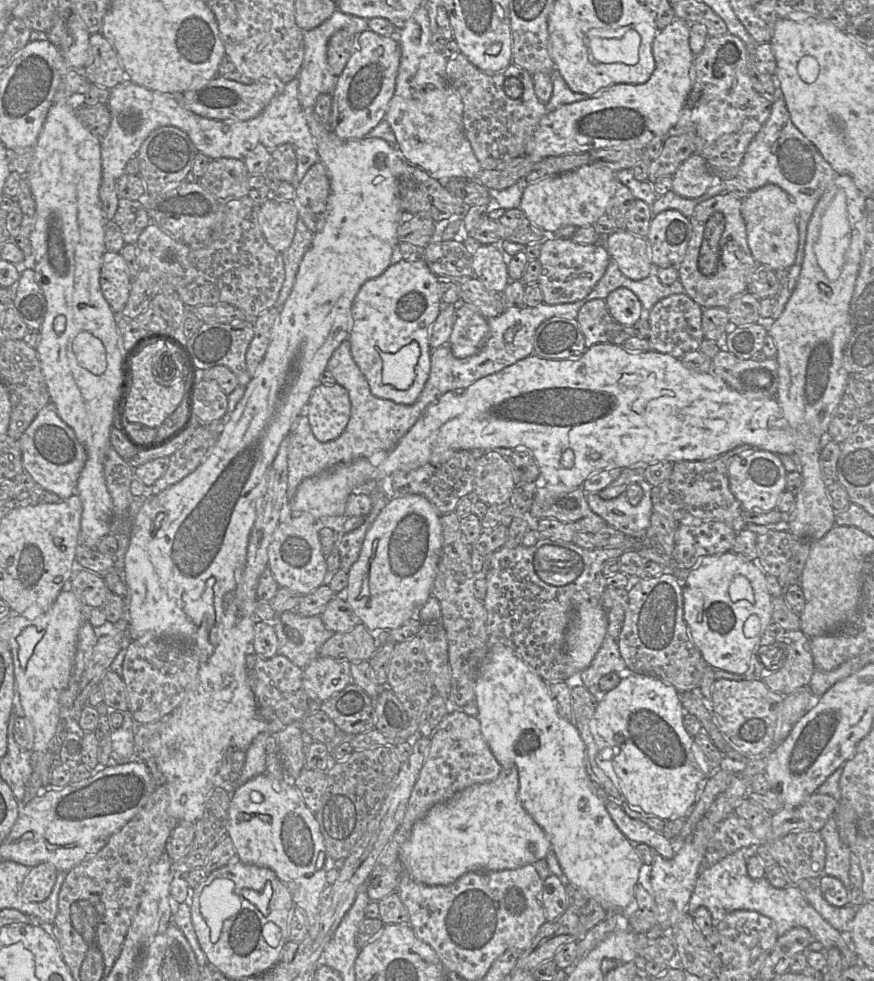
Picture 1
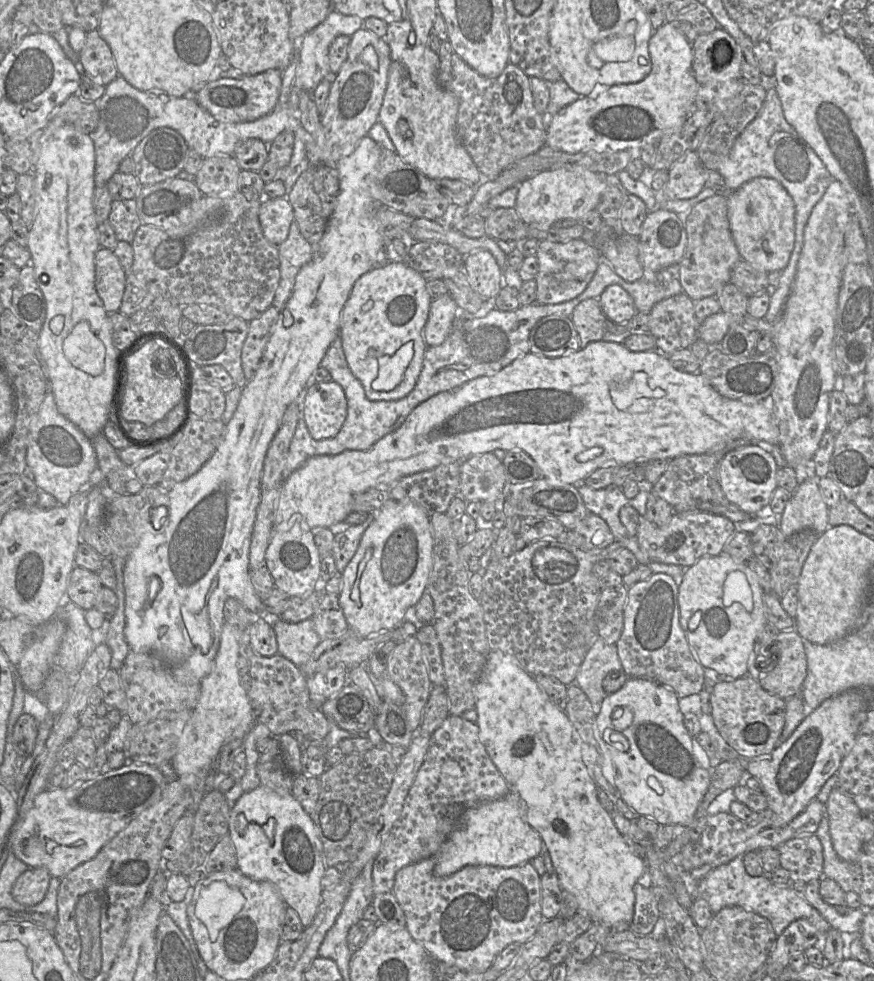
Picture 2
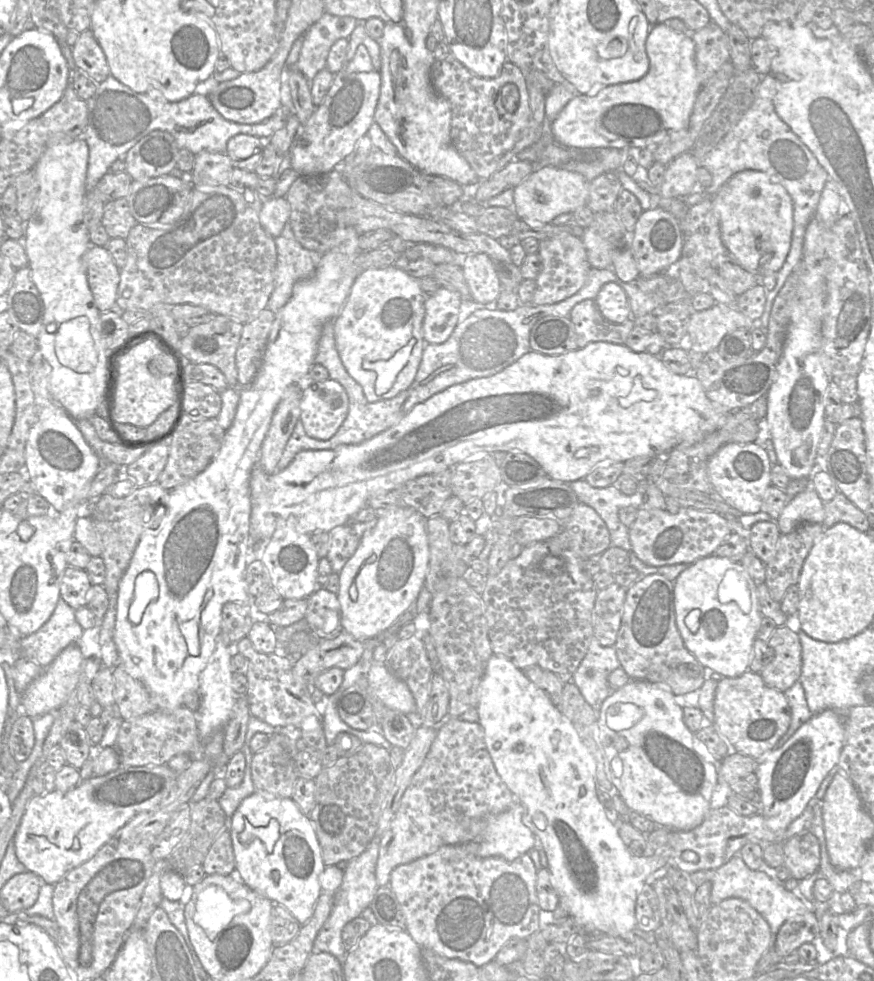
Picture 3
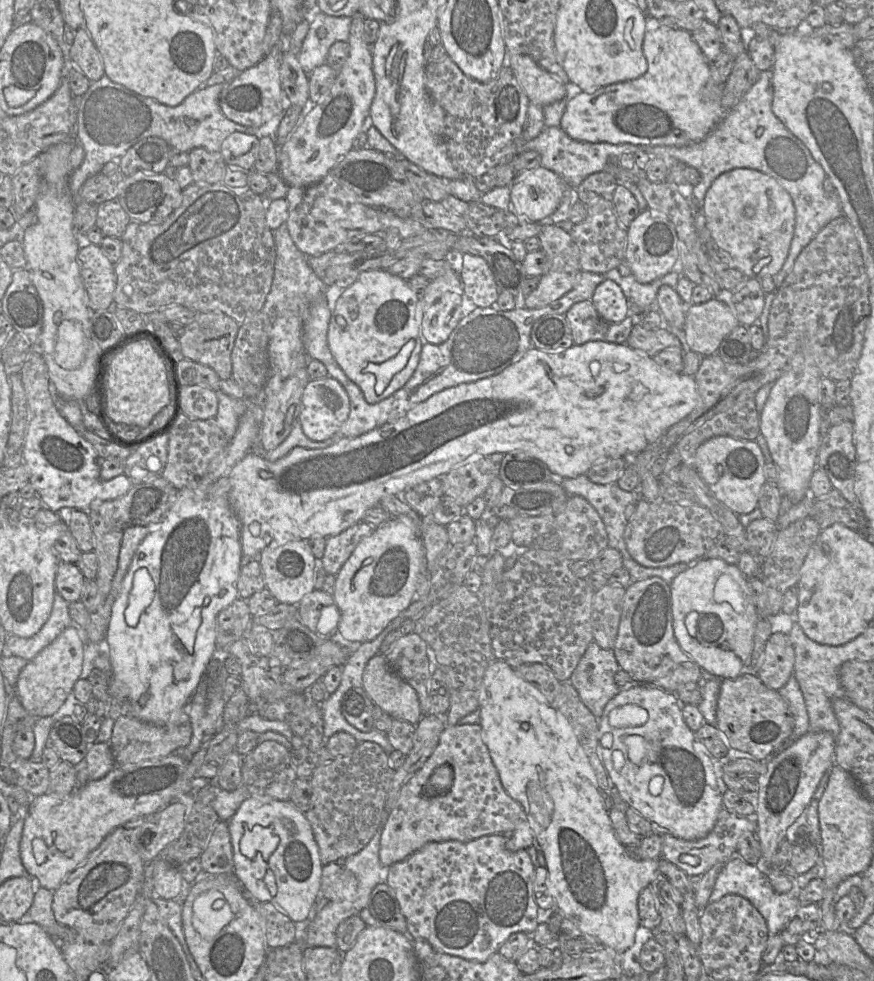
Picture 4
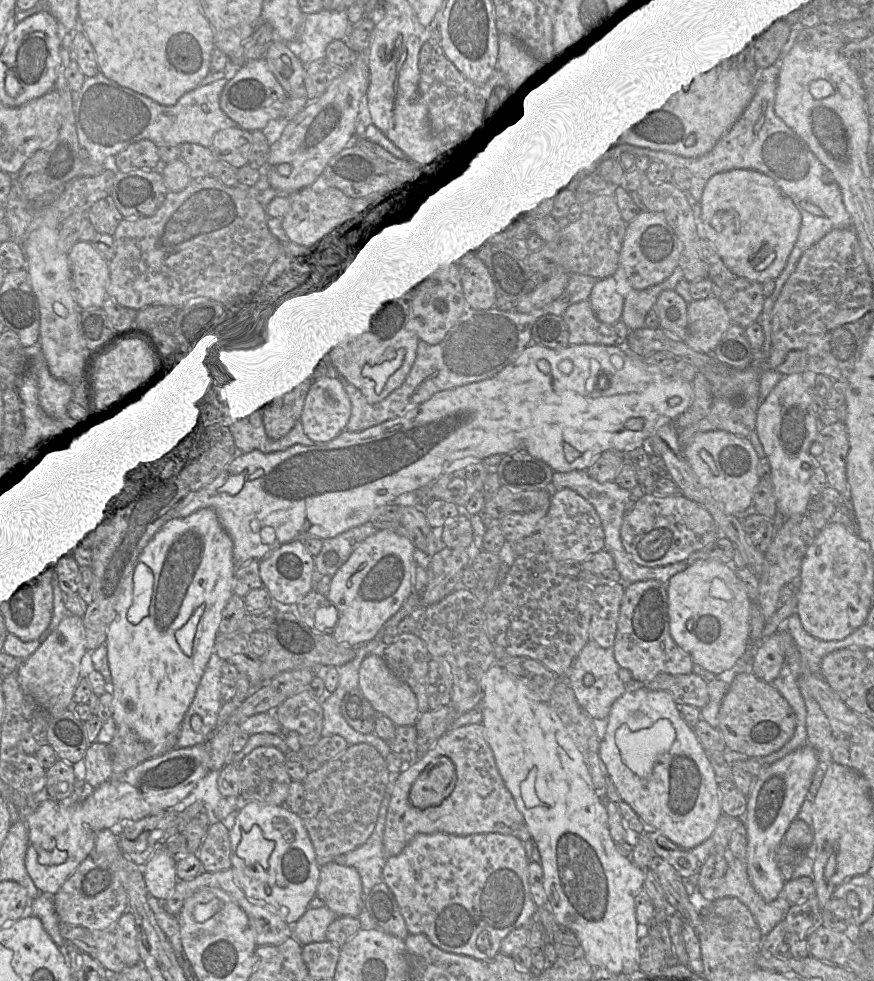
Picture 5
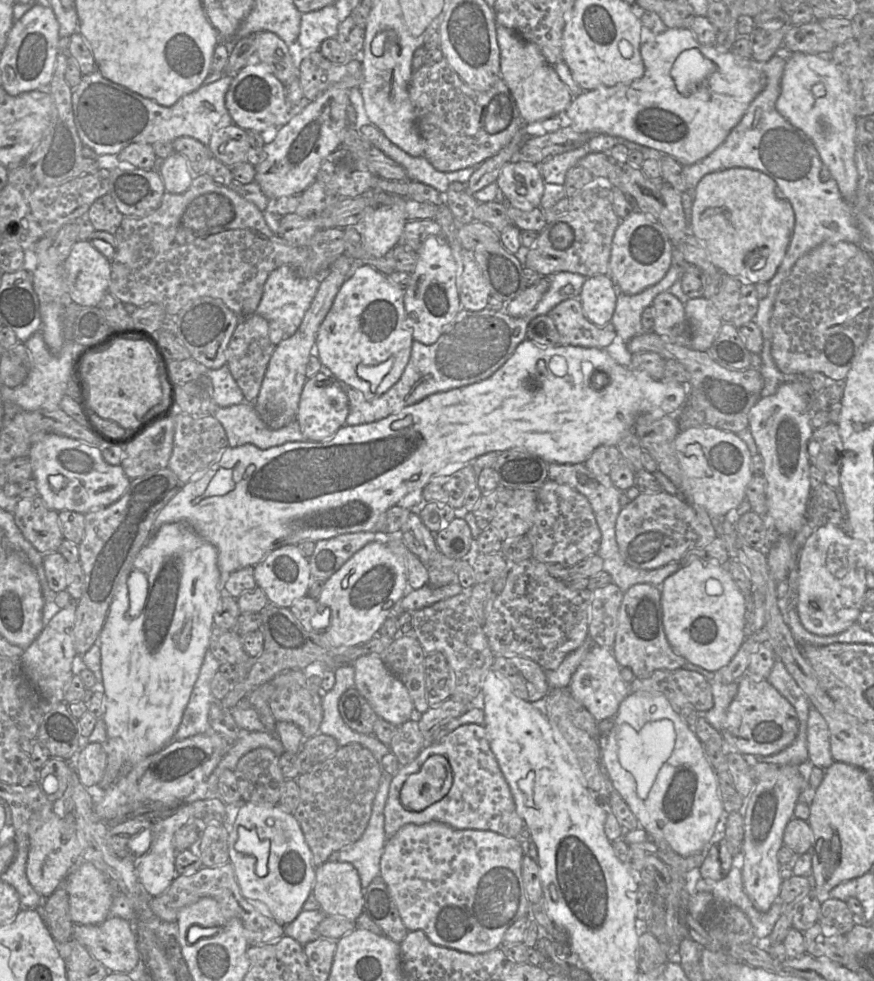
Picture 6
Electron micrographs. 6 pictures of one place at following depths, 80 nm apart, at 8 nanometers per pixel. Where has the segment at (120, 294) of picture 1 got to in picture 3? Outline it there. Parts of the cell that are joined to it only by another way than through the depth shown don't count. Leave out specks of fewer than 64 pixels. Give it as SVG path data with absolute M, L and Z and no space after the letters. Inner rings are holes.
M91 245L82 257L98 310L110 311L117 298L120 269L105 246Z

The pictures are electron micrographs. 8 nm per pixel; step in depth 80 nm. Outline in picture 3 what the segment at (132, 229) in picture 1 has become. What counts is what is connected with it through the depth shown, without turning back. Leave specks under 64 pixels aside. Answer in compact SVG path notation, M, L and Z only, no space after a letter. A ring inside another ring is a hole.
M125 197L105 203L101 223L110 238L123 239L126 239L131 228L138 224L131 214L128 200Z

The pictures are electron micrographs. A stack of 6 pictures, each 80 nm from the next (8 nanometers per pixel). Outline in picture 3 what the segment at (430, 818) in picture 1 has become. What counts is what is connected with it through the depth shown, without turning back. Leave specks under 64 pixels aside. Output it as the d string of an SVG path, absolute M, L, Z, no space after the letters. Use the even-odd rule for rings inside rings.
M516 802L508 810L491 815L485 828L470 843L477 844L477 856L502 857L512 862L536 847L536 835L523 823L523 806Z

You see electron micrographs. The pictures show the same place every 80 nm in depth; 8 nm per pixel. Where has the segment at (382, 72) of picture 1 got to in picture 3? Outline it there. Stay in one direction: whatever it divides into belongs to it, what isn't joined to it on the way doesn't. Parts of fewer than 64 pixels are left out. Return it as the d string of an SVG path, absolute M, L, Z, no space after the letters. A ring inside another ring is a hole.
M363 22L357 24L348 40L348 52L341 69L334 75L323 102L303 126L299 125L289 151L291 166L299 176L333 170L355 150L359 139L367 135L374 122L381 88L380 45L369 36Z

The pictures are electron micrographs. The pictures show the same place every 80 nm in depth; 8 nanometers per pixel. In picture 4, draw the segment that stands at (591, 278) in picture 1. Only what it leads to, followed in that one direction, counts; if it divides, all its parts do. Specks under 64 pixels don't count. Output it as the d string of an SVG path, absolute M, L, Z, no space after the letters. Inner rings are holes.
M544 224L538 238L540 248L546 254L545 272L540 276L537 288L523 299L523 306L528 309L538 309L561 298L575 286L577 275L581 272L579 248L567 231L555 224Z

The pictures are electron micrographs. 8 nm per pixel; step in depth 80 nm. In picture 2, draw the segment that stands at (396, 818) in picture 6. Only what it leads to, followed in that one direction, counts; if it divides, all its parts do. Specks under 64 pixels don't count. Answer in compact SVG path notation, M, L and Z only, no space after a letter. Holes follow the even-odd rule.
M449 715L430 735L428 751L406 796L402 812L374 859L373 893L392 892L397 871L434 857L465 810L481 802L504 798L509 792L509 785L480 740L478 725L461 716Z

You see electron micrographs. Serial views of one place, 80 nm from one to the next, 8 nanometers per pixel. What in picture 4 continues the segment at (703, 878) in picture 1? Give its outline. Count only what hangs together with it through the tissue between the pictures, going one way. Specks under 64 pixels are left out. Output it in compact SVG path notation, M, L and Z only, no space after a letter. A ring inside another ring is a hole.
M733 856L723 865L715 879L709 903L718 901L729 894L739 895L755 907L766 921L769 935L780 933L784 924L796 914L802 905L792 894L776 892L759 865L749 864L739 856Z

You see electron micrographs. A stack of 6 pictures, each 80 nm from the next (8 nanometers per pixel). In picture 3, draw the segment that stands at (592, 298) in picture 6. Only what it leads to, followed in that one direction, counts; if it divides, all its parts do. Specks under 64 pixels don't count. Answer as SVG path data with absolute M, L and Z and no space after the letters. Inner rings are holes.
M608 282L600 289L595 303L603 317L611 323L621 324L632 315L627 294L614 282Z

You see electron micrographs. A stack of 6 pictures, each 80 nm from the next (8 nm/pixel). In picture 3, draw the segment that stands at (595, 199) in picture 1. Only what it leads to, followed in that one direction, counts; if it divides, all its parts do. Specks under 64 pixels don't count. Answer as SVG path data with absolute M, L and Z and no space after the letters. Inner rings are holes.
M536 167L514 188L514 211L525 222L551 224L558 215L574 213L586 205L589 182L583 175L562 167Z

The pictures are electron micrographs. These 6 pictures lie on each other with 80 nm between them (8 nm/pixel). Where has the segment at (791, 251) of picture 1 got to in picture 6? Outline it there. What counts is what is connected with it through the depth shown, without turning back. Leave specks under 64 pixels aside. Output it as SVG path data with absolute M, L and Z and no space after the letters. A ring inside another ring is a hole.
M730 168L705 175L697 184L689 232L704 246L709 260L722 272L746 282L769 282L777 272L788 249L795 226L791 203L775 181L749 168Z

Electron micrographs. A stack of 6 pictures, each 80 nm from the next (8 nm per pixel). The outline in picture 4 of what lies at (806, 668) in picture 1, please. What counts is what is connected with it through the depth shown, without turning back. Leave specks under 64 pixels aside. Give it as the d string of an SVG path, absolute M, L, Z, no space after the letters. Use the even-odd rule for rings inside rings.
M774 632L764 649L764 660L757 670L761 681L778 691L794 675L795 651L788 634Z

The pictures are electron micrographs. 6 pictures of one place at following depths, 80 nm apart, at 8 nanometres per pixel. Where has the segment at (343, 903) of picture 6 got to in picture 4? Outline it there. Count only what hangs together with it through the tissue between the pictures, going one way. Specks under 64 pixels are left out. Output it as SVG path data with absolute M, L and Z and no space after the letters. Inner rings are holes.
M335 862L323 865L320 895L328 901L353 901L357 892L355 875Z

